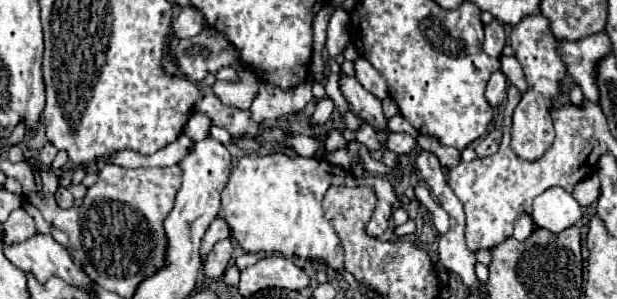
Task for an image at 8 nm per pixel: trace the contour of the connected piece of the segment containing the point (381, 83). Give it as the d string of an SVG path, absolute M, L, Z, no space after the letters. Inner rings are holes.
M359 56L359 58L353 62L353 66L355 66L355 78L361 82L361 86L363 86L367 92L375 94L375 98L379 98L379 100L383 100L383 98L389 96L385 78L383 78L363 56Z

